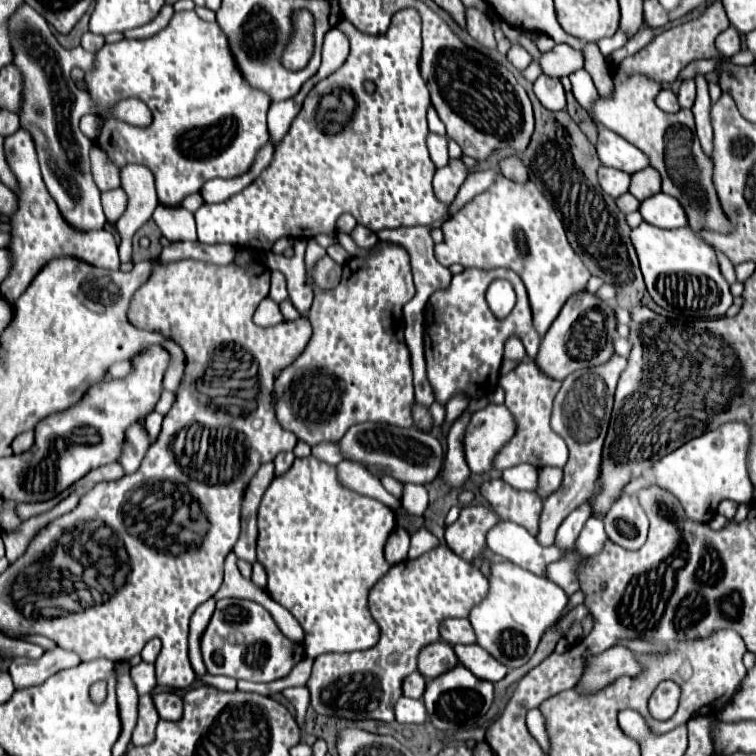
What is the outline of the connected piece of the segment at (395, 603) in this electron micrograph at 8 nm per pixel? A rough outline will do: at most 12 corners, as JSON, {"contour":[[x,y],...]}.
{"contour":[[443,545],[369,593],[379,641],[319,655],[327,717],[395,721],[401,683],[485,575]]}

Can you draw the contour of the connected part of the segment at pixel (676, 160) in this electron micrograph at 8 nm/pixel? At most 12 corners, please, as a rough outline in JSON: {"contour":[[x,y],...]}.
{"contour":[[615,73],[595,119],[649,157],[689,227],[731,233],[691,109]]}

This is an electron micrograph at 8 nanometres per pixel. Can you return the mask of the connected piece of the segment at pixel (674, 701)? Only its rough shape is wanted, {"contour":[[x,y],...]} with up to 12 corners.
{"contour":[[661,682],[648,701],[650,714],[671,718],[678,708],[680,687]]}

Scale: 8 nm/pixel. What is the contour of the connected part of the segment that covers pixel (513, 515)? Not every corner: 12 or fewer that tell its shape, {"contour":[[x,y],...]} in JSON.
{"contour":[[499,477],[481,493],[501,521],[537,535],[543,501]]}

